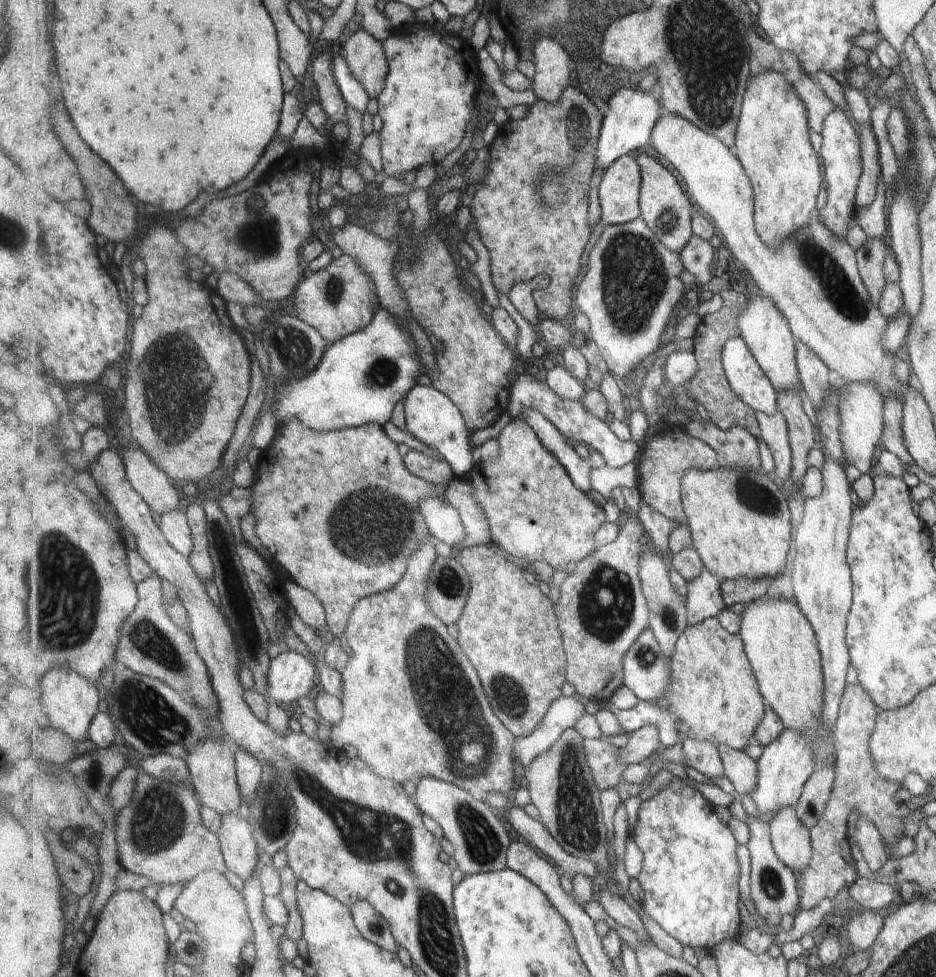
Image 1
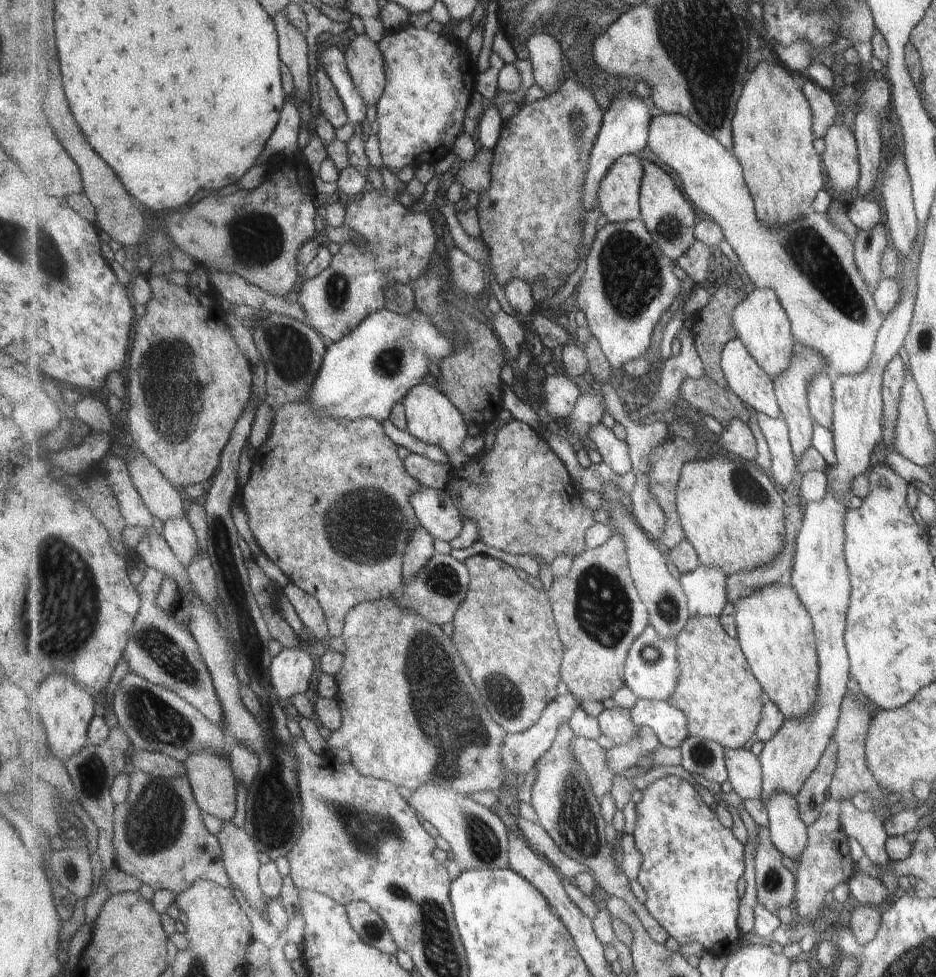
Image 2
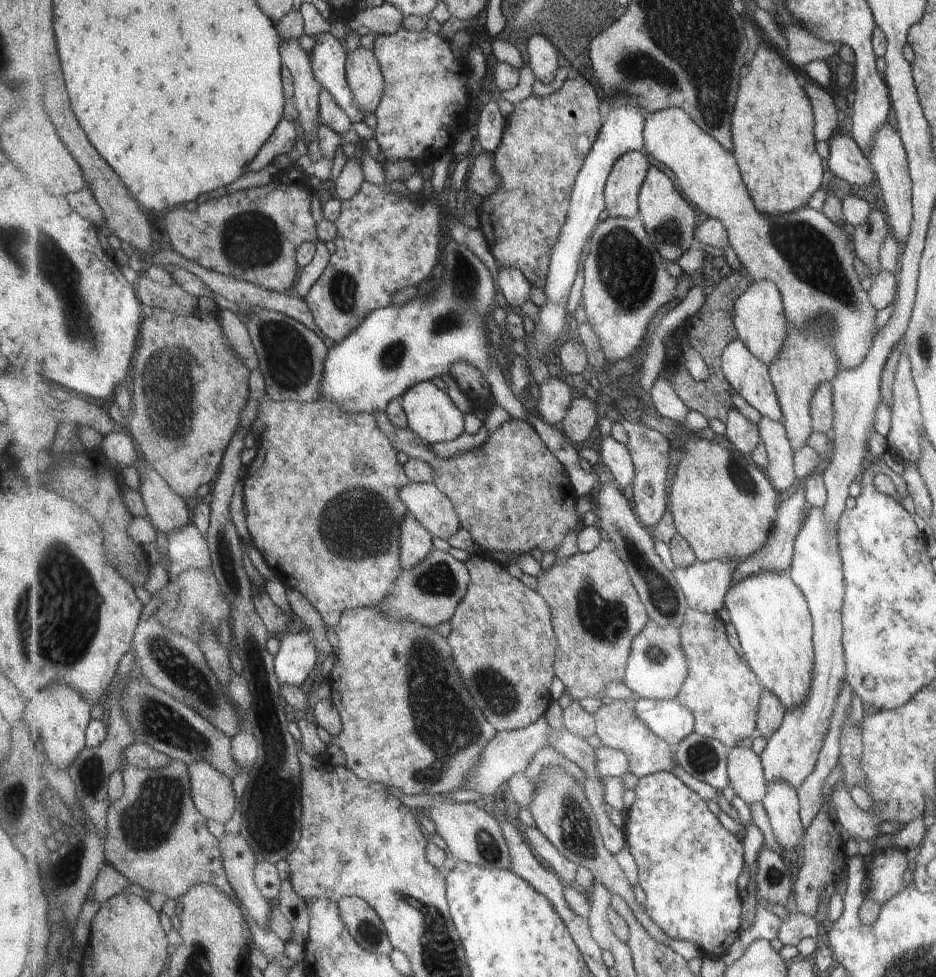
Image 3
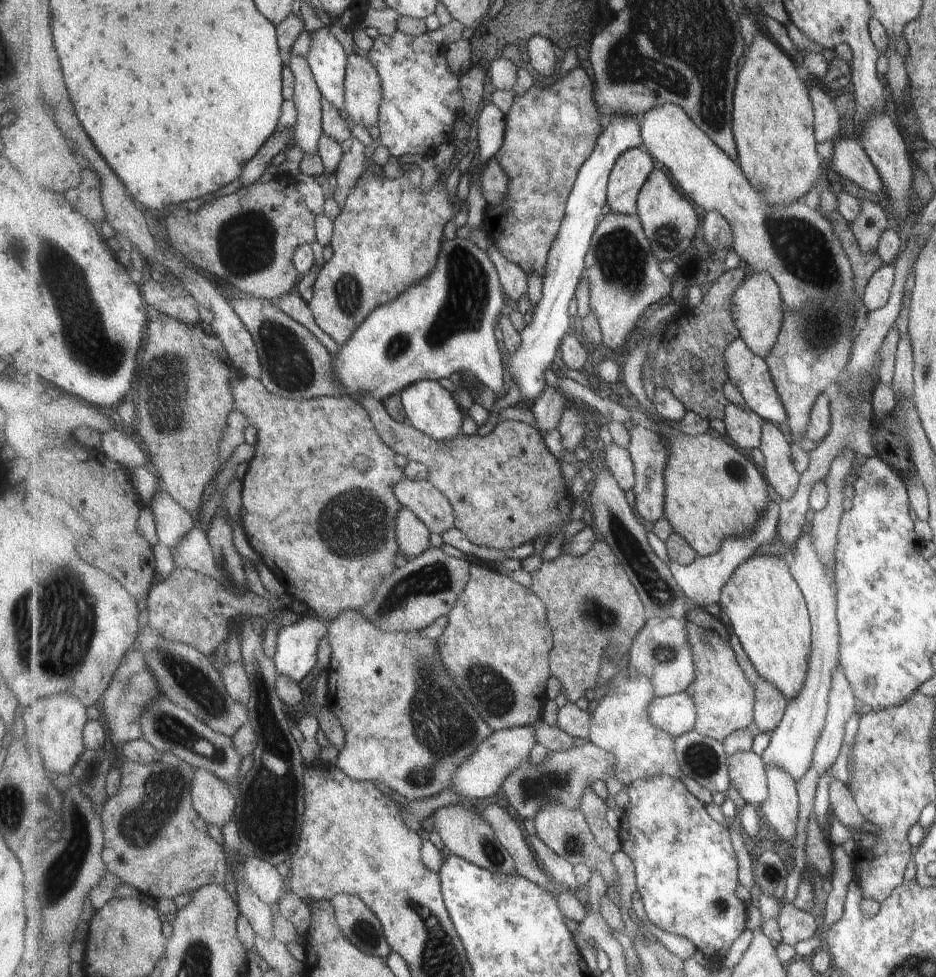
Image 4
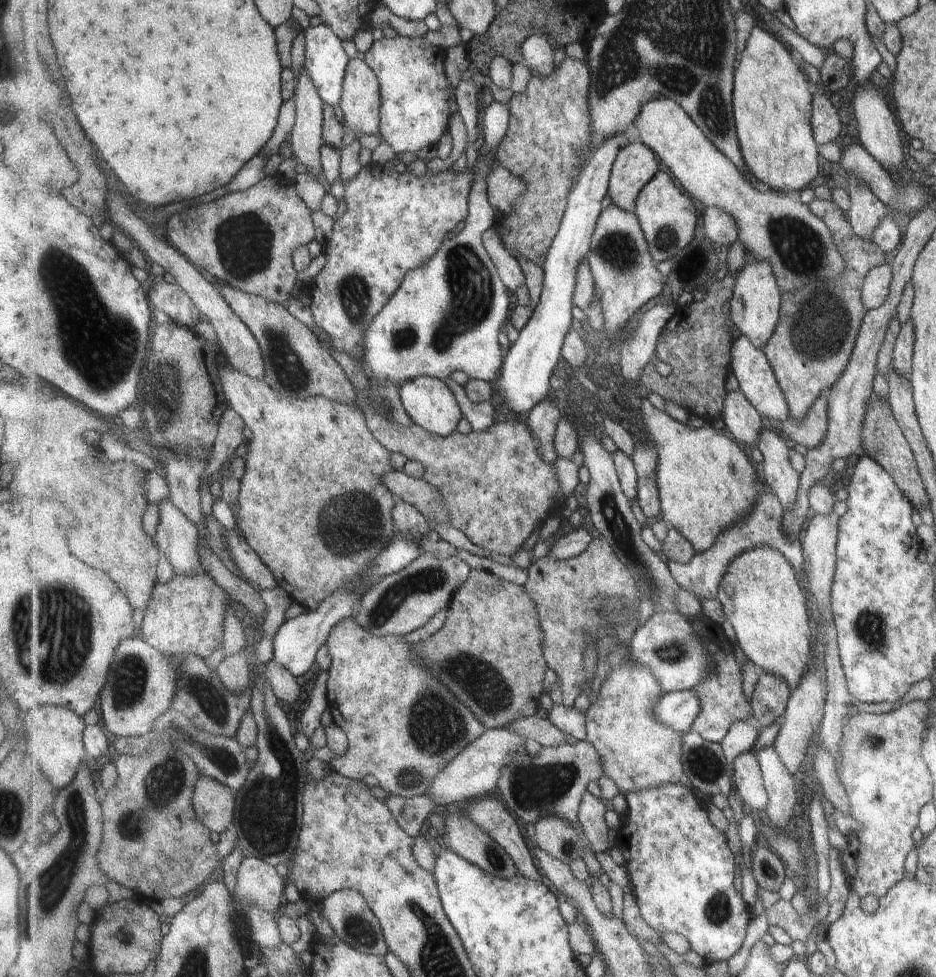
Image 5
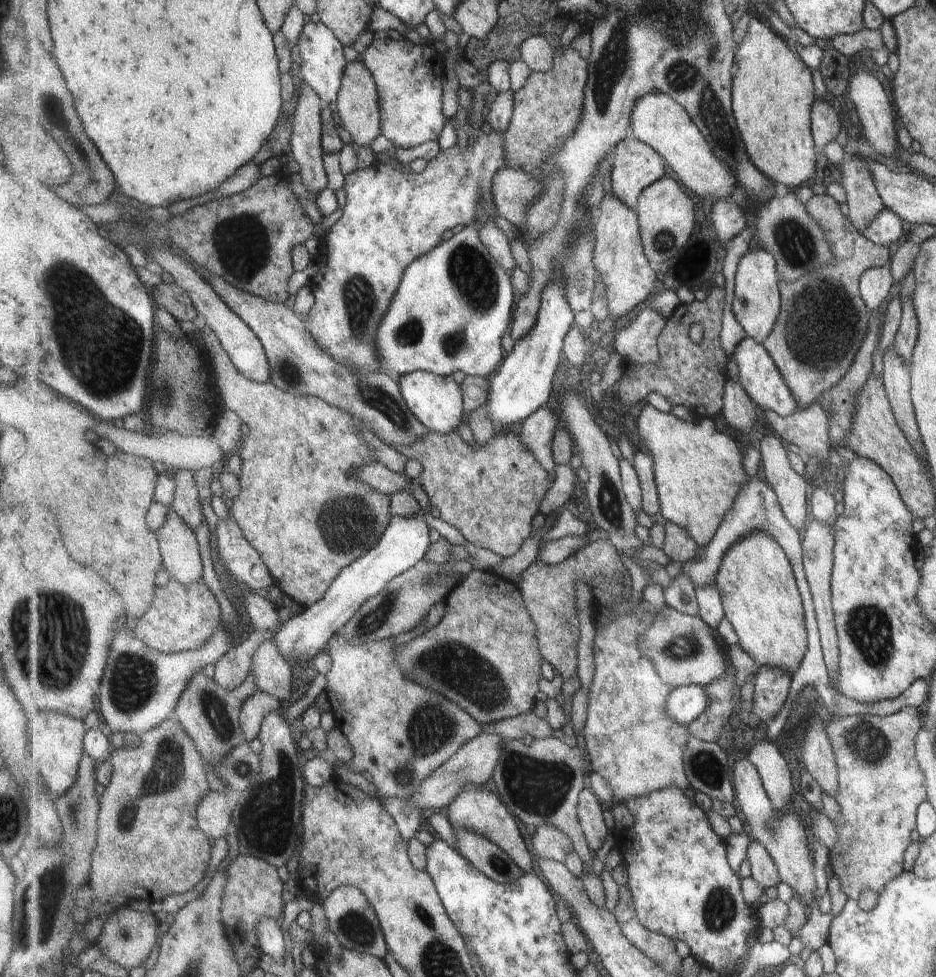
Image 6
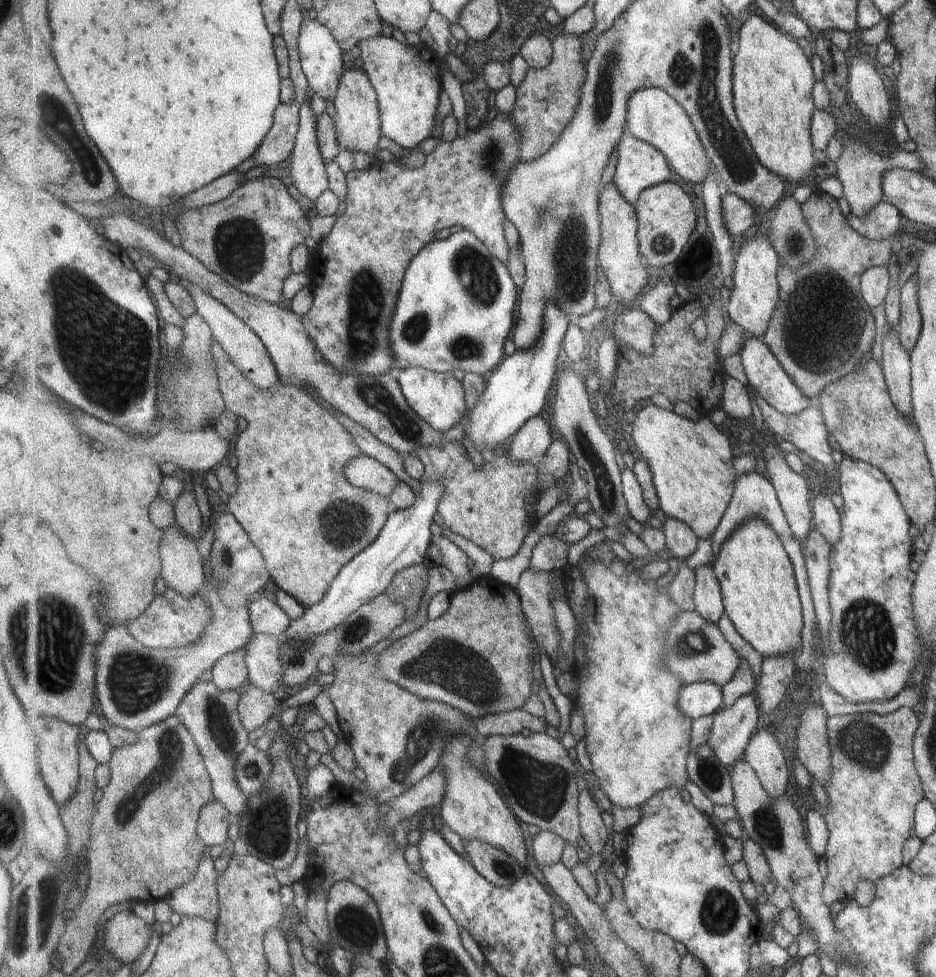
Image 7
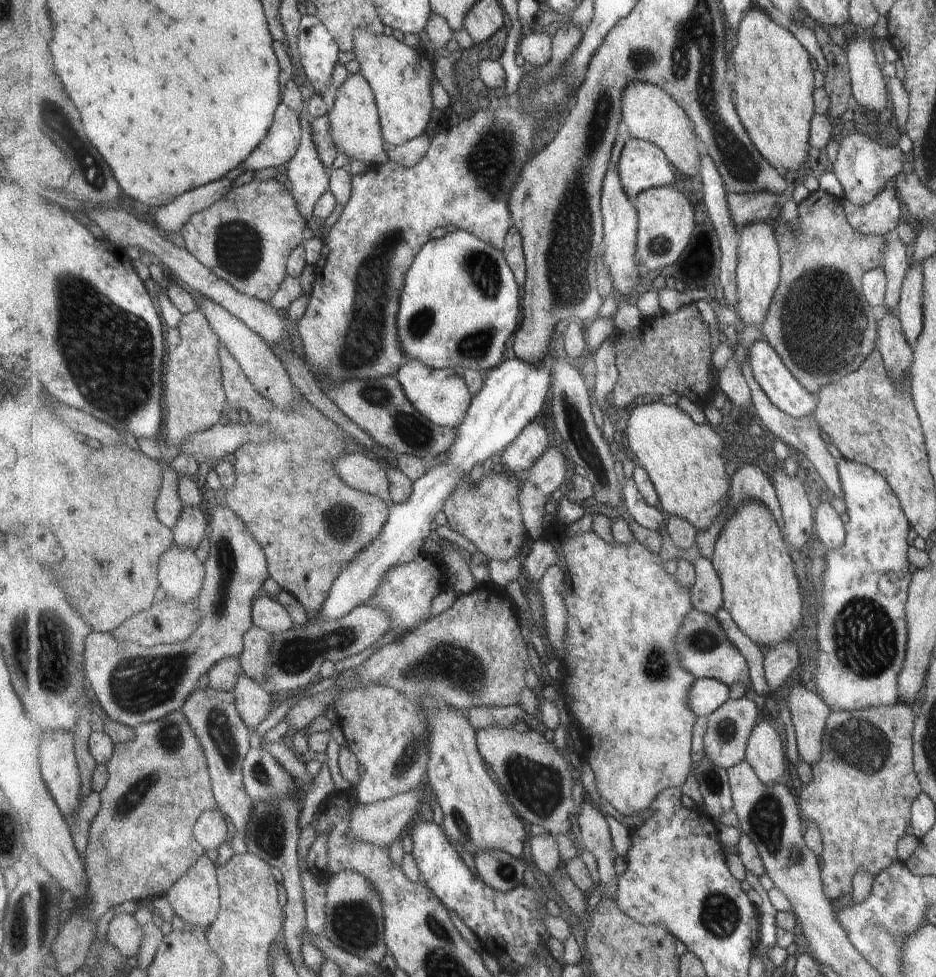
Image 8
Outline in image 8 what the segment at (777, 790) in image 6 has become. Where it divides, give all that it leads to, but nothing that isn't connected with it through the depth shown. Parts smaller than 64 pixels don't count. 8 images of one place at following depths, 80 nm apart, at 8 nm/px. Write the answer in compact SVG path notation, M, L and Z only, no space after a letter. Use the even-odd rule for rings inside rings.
M755 724L748 743L746 760L763 783L773 784L781 780L785 772L785 746L771 724Z

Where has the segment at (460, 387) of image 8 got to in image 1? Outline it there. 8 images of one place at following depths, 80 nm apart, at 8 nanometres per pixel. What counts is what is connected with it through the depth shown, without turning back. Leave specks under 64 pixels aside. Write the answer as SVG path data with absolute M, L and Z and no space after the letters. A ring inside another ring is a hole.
M416 385L404 401L406 412L405 431L412 437L423 442L428 447L437 451L444 461L451 467L457 477L465 477L474 468L473 454L471 454L471 430L467 429L466 420L462 416L460 409L442 392L436 390L432 385Z

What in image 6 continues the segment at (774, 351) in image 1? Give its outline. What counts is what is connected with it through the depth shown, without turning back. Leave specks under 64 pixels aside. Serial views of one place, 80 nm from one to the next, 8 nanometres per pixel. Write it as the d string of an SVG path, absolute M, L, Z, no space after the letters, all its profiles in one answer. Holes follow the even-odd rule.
M765 248L745 254L736 272L736 292L733 299L733 313L748 337L752 337L759 344L764 345L766 339L774 332L778 322L779 312L782 310L782 296L777 271L777 260Z

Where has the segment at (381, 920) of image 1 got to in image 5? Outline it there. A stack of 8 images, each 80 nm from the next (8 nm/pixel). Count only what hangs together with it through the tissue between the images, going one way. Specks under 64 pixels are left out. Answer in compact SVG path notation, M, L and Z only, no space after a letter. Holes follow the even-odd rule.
M346 889L331 894L324 900L323 909L323 914L334 934L343 942L347 942L347 945L365 955L384 957L387 952L390 952L380 921L357 890Z

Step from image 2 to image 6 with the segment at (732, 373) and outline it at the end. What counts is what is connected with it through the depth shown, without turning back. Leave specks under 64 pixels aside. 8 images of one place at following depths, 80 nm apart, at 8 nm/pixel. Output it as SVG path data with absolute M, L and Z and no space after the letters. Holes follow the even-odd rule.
M746 337L737 346L733 359L738 365L740 384L763 412L772 411L781 417L789 417L799 410L799 404L791 393L790 387L785 383L784 377L765 346L756 342L752 337Z

